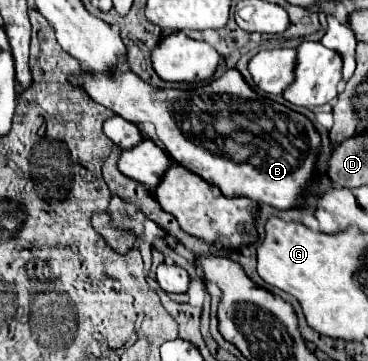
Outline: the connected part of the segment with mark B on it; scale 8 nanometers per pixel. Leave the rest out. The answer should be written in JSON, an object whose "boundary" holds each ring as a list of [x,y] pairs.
{"boundary":[[[230,69],[222,77],[216,77],[196,89],[156,89],[132,71],[114,71],[114,75],[86,73],[84,77],[70,77],[70,81],[74,85],[82,85],[96,103],[134,123],[142,137],[152,139],[178,165],[198,173],[210,185],[218,185],[226,197],[248,197],[276,209],[302,209],[306,205],[308,189],[320,183],[316,161],[322,139],[314,123],[306,115],[258,95],[238,69]]]}

